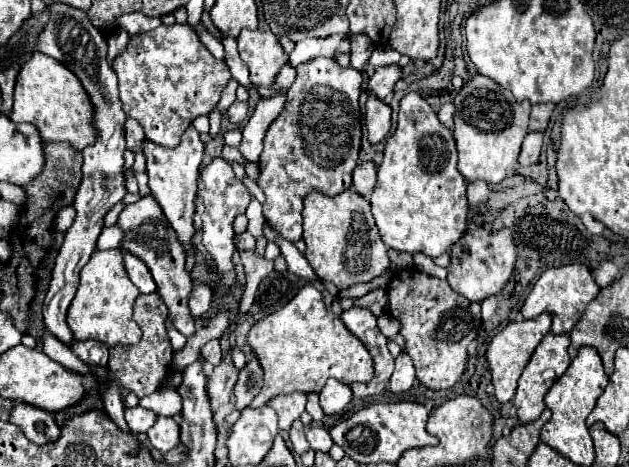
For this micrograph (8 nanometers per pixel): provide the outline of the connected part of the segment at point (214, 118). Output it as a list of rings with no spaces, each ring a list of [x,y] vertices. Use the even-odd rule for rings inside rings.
[[[214,108],[214,110],[212,110],[210,114],[208,114],[208,118],[210,123],[210,130],[208,134],[210,137],[213,138],[220,131],[221,121],[222,121],[222,112],[220,112],[218,108]]]

